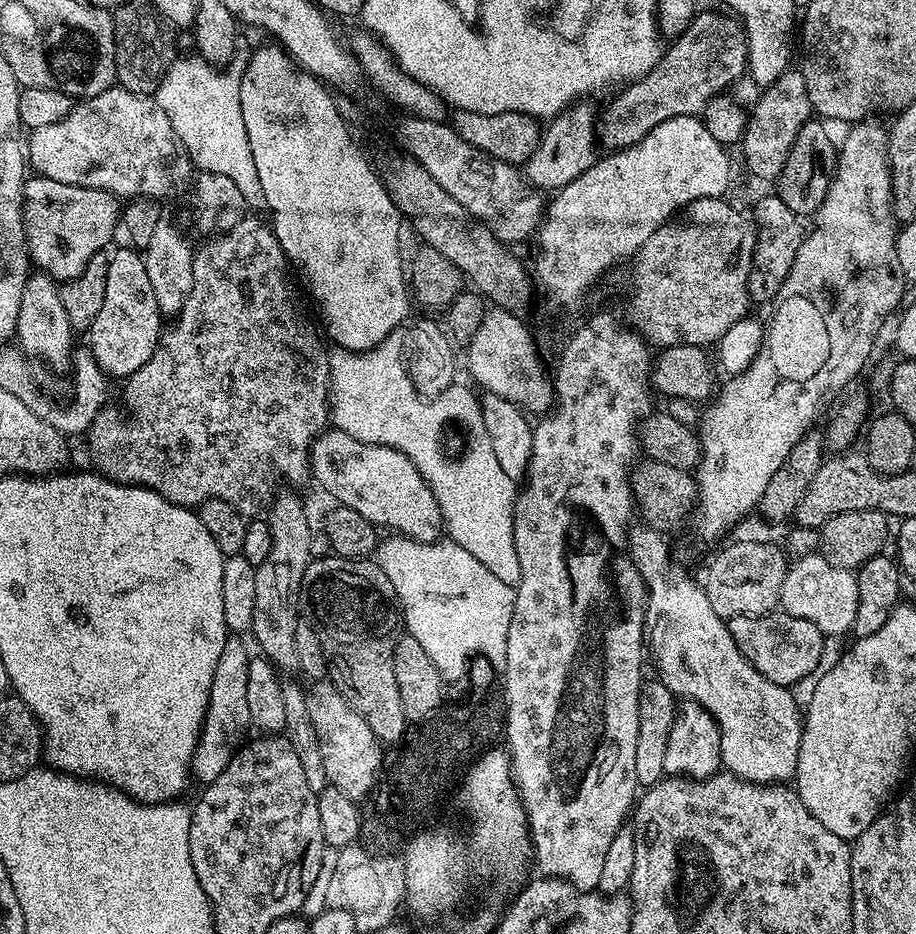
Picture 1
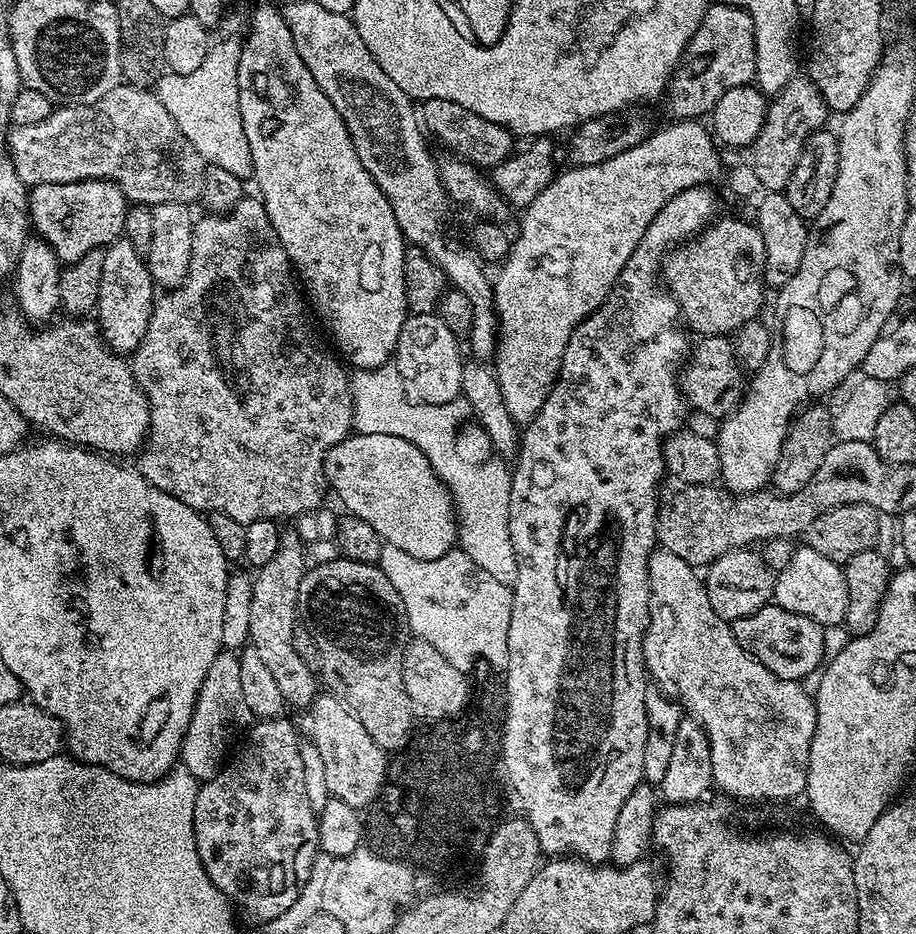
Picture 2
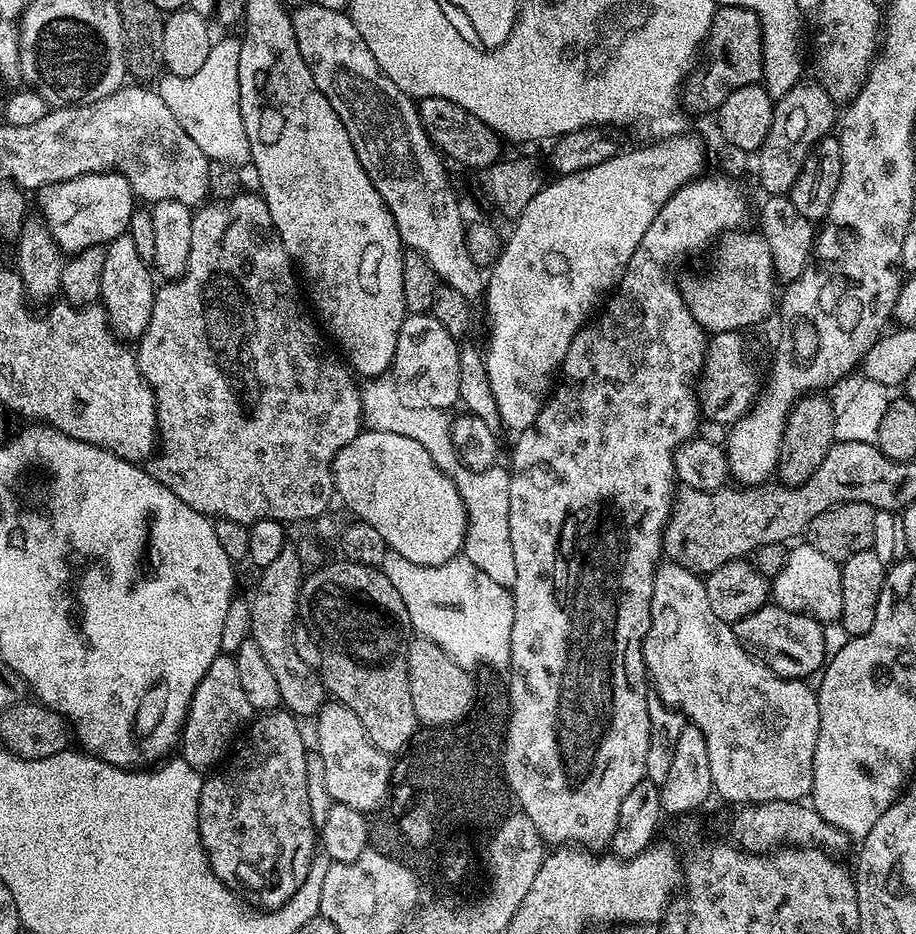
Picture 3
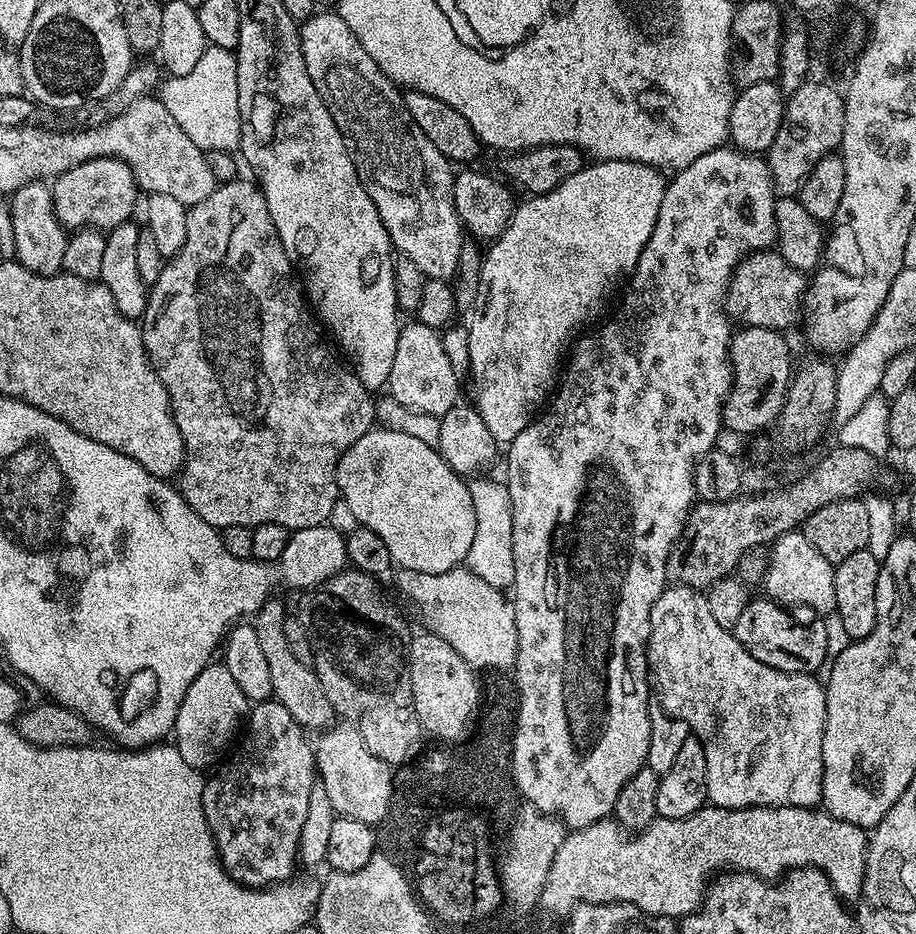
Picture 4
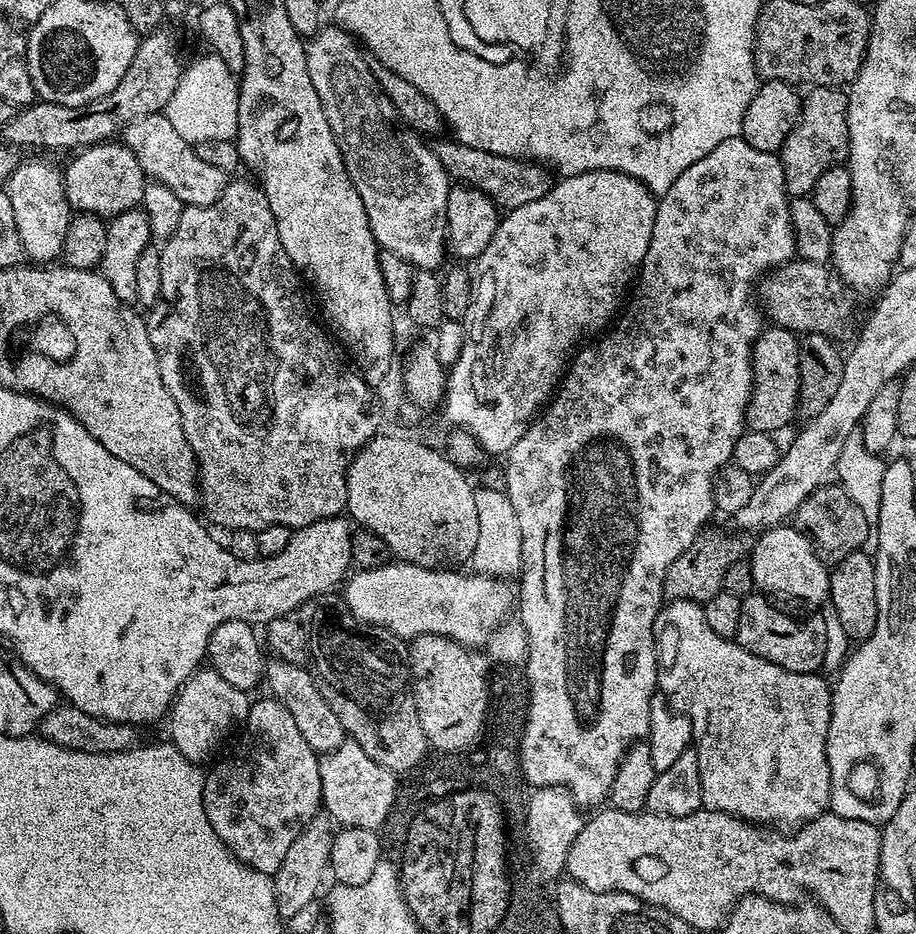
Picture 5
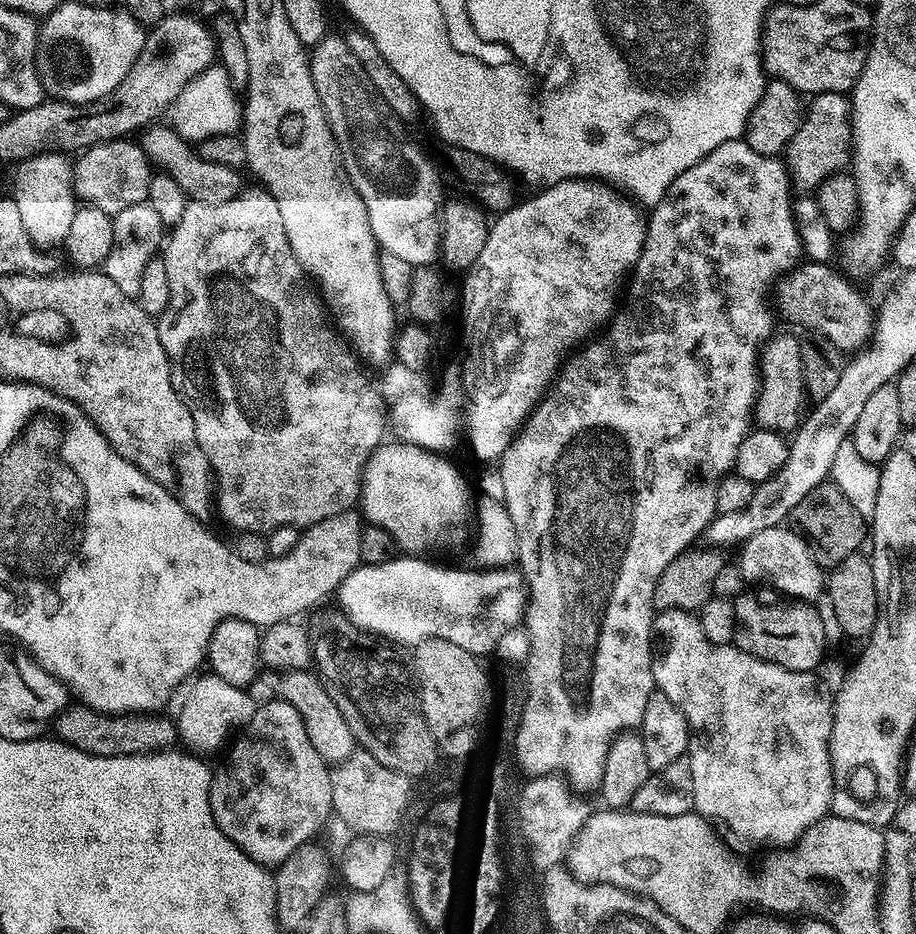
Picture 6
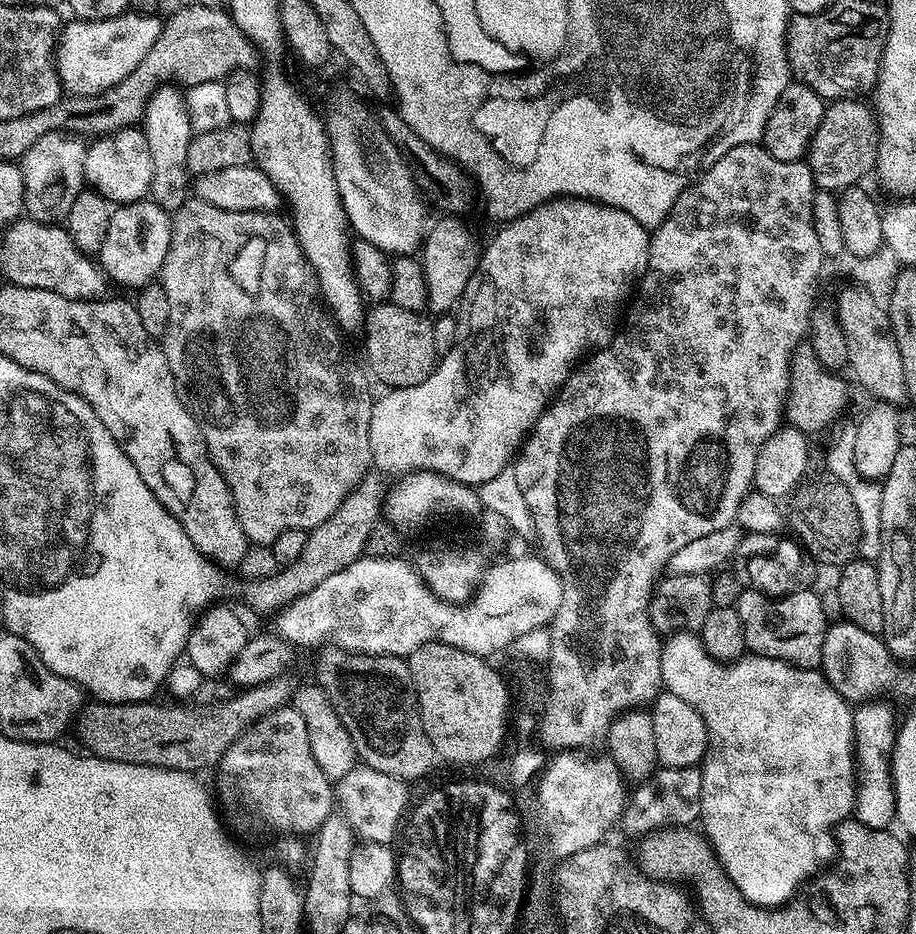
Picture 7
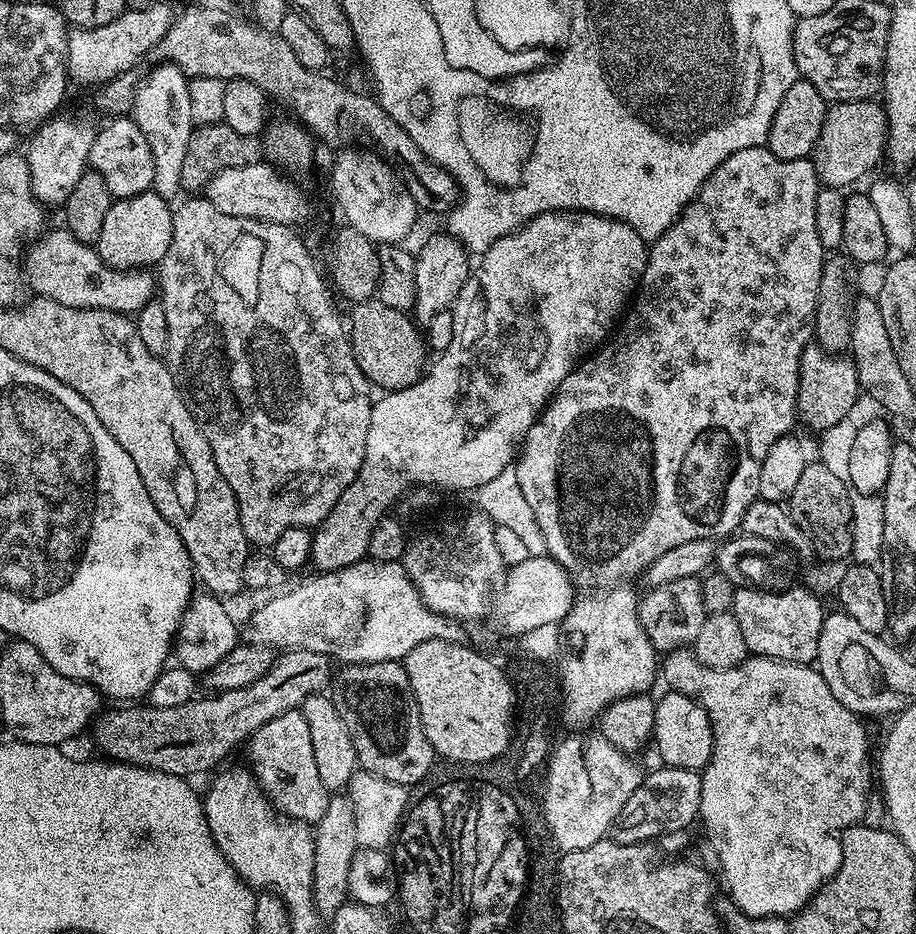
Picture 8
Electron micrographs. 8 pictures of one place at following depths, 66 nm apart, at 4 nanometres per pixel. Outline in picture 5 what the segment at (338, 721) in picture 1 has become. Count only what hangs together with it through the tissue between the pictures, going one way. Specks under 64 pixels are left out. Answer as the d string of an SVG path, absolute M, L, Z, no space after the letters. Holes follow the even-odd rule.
M350 738L345 739L333 752L320 756L320 777L322 778L322 808L340 828L370 828L380 830L384 827L385 813L392 812L398 803L398 776L378 766L362 746Z

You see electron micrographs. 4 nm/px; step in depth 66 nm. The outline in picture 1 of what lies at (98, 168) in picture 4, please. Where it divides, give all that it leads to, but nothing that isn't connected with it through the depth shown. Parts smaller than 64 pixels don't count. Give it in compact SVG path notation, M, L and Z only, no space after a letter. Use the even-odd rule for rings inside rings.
M36 174L24 182L24 229L29 261L57 282L73 280L78 278L78 274L82 274L82 270L86 270L86 262L90 262L94 254L109 247L107 244L111 242L112 235L118 232L118 200L109 192L97 188L54 182L54 178Z

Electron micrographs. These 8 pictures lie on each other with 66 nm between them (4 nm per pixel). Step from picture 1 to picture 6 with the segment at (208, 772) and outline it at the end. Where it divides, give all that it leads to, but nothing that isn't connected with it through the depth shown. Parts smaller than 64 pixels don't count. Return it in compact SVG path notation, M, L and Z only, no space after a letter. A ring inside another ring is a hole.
M209 673L189 681L182 692L185 692L178 714L177 735L187 749L196 754L205 754L218 749L226 740L233 728L243 728L256 713L257 701L247 695L247 691L236 688L232 683Z

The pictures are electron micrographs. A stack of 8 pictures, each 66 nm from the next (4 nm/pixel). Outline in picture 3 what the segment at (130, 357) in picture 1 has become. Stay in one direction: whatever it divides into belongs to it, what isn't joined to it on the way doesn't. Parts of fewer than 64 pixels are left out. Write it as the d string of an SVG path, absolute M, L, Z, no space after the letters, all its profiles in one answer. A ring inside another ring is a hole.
M119 236L110 241L104 249L106 262L102 269L102 290L99 303L108 315L109 323L121 338L139 338L150 326L150 314L154 314L154 298L157 285L152 284L153 269L138 255L134 238Z

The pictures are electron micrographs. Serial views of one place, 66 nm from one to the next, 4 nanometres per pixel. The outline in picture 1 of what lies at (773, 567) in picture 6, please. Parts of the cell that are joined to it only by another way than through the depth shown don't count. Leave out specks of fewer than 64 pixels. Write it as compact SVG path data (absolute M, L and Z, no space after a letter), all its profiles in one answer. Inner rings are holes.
M819 554L793 560L789 563L788 573L782 582L782 594L779 607L794 618L806 618L806 622L814 622L824 636L847 637L854 626L854 614L858 612L858 582L855 571L839 568Z

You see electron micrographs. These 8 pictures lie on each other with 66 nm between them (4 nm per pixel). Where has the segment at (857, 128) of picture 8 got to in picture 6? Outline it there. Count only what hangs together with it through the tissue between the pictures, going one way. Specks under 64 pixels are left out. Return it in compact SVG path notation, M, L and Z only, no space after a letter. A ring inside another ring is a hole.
M821 92L811 97L804 115L804 121L800 124L798 134L794 136L786 149L786 167L794 181L795 187L800 190L815 190L819 188L826 178L837 176L851 165L854 157L853 143L853 116L849 97L843 92Z

